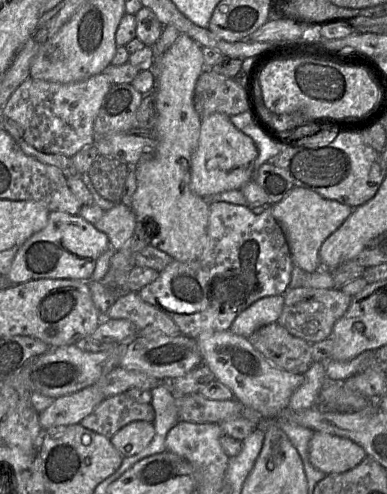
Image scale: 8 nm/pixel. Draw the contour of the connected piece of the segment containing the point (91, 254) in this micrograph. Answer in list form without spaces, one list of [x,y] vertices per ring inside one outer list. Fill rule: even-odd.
[[[53,211],[46,226],[18,249],[5,276],[13,285],[37,279],[90,281],[98,258],[110,247],[107,235],[79,215]]]

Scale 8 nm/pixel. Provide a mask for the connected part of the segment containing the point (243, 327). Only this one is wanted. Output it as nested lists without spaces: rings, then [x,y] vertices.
[[[284,295],[259,299],[235,318],[230,332],[248,338],[257,329],[278,323],[284,303]]]

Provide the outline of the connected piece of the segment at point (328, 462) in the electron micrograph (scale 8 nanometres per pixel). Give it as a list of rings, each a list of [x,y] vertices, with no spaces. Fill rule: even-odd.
[[[319,431],[314,432],[308,451],[310,463],[326,475],[348,471],[367,457],[352,440]]]

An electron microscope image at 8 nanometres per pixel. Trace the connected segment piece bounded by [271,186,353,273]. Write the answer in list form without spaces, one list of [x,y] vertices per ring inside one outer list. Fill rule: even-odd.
[[[294,186],[280,202],[271,205],[271,213],[282,228],[294,265],[312,273],[322,268],[319,250],[323,242],[351,215],[353,208],[334,200],[325,199],[318,193]]]

